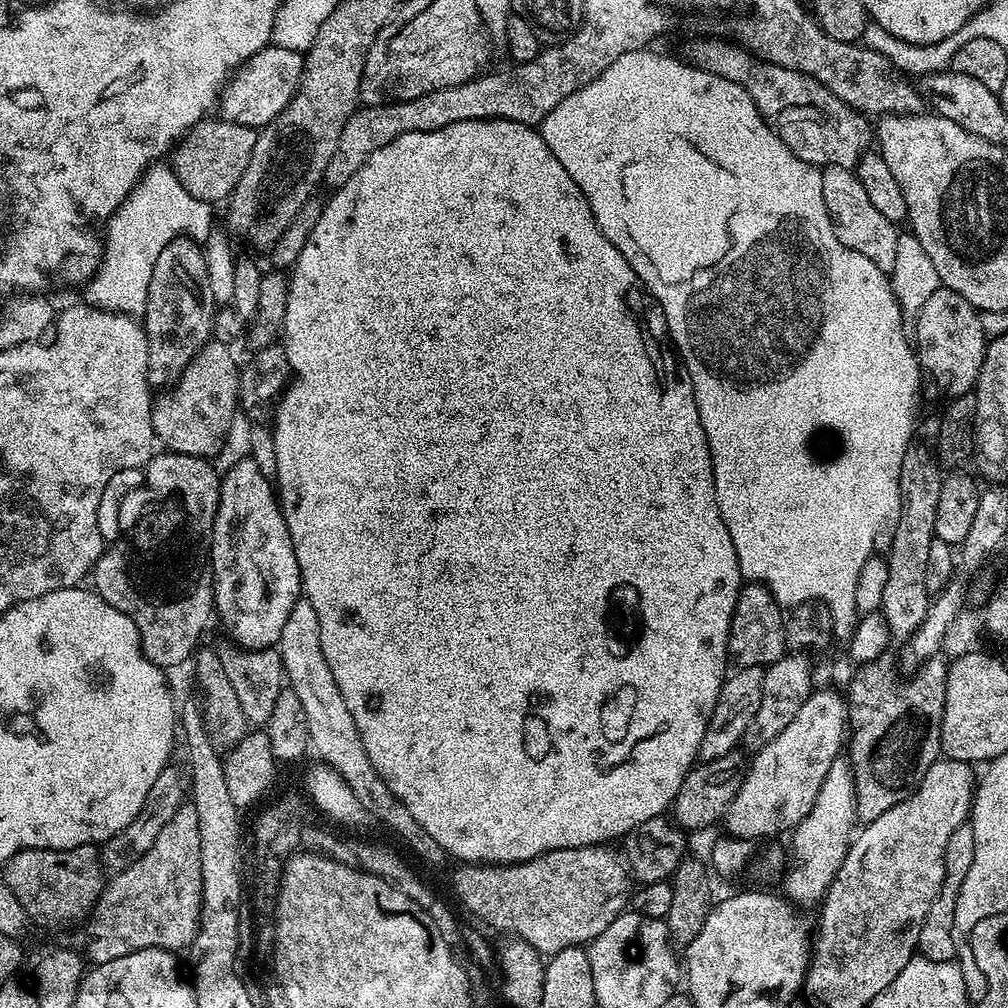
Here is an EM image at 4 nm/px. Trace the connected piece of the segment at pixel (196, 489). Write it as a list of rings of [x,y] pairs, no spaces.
[[[167,450],[161,453],[161,456],[160,453],[153,455],[143,469],[144,484],[125,494],[120,513],[116,516],[120,537],[113,548],[112,545],[105,547],[100,561],[90,573],[90,580],[96,583],[94,591],[97,596],[134,622],[145,658],[161,670],[169,670],[193,659],[198,648],[196,643],[208,619],[214,616],[210,549],[222,476],[219,471],[216,473],[211,459]]]

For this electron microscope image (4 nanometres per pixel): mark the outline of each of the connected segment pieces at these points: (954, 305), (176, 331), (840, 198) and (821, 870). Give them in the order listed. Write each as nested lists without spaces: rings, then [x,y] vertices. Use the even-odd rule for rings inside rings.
[[[940,286],[915,313],[914,351],[920,362],[923,395],[955,398],[975,389],[976,375],[984,360],[986,333],[981,313],[962,294]]]
[[[192,238],[171,240],[154,262],[146,306],[142,313],[142,327],[146,334],[148,383],[153,389],[164,390],[175,384],[186,366],[213,335],[214,312],[206,308],[203,297],[206,278],[204,248]]]
[[[829,168],[821,171],[822,198],[832,217],[832,228],[836,237],[850,250],[862,254],[862,258],[870,258],[878,270],[888,274],[894,266],[895,251],[898,247],[897,225],[892,224],[874,206],[870,206],[870,198],[866,198],[866,190],[862,190],[862,182],[858,182],[855,171],[850,168]]]
[[[839,758],[830,766],[829,773],[826,774],[825,781],[822,782],[822,788],[819,790],[808,816],[802,818],[800,824],[790,832],[792,856],[790,852],[790,863],[782,876],[782,881],[784,880],[784,889],[782,890],[791,903],[799,906],[799,904],[810,904],[814,901],[817,903],[823,899],[825,892],[832,884],[832,879],[838,874],[838,870],[846,858],[848,846],[853,839],[857,824],[856,791],[852,781],[852,766],[847,759]]]

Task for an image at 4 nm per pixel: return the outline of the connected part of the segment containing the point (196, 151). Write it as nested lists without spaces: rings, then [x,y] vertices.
[[[219,118],[202,119],[172,149],[172,173],[176,175],[178,182],[182,182],[182,186],[186,186],[195,200],[204,200],[210,205],[215,205],[216,200],[227,201],[250,162],[256,134],[257,129],[250,126],[238,126]]]

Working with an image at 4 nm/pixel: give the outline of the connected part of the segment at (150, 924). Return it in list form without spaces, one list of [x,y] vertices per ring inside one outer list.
[[[191,803],[181,804],[178,814],[162,826],[158,838],[154,838],[154,846],[138,858],[125,872],[115,873],[105,883],[98,902],[92,912],[83,921],[84,950],[83,955],[93,965],[114,962],[114,958],[122,958],[126,954],[134,954],[147,948],[162,948],[166,952],[179,953],[179,948],[187,949],[196,932],[200,929],[200,911],[202,910],[202,867],[199,849],[198,815]]]

